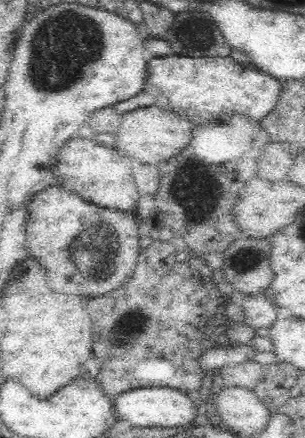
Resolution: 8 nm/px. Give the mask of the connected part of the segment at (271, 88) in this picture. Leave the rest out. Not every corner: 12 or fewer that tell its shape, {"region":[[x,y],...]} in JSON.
{"region":[[230,56],[148,60],[144,89],[112,107],[158,106],[196,127],[260,123],[280,80]]}

